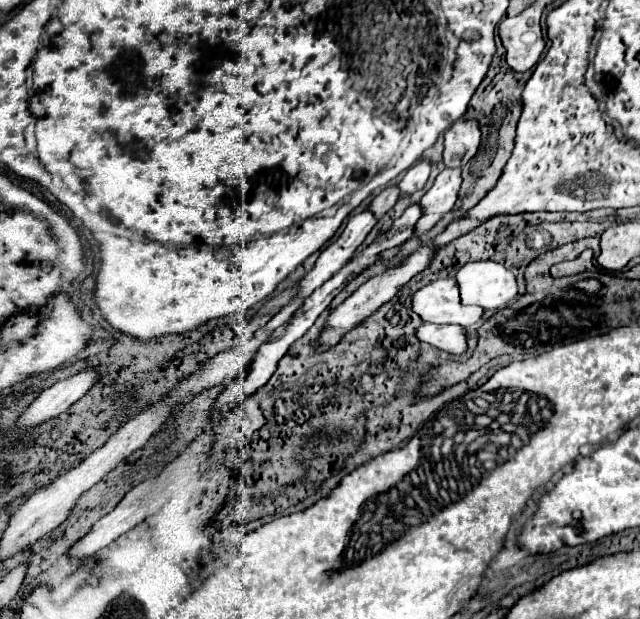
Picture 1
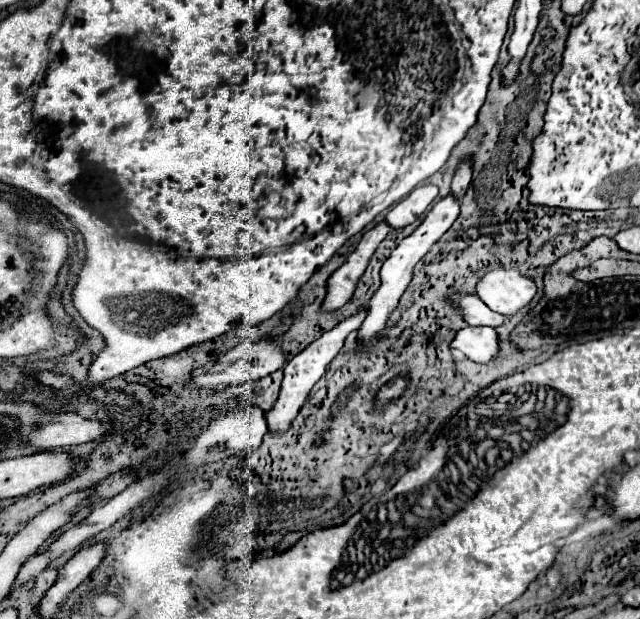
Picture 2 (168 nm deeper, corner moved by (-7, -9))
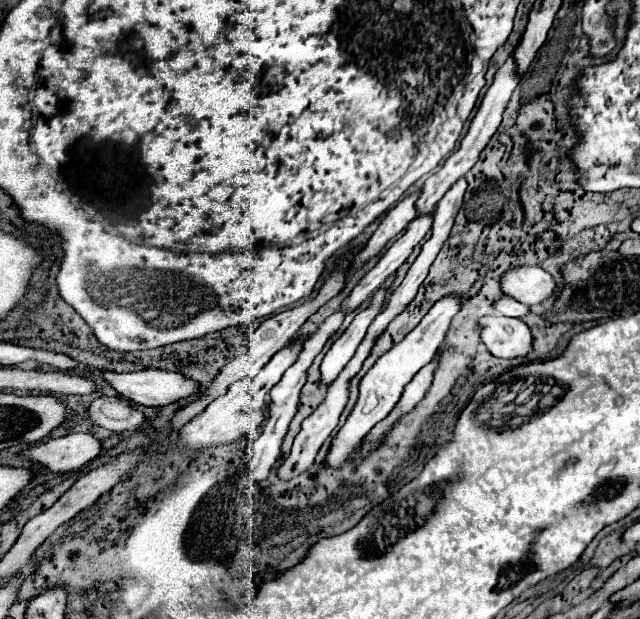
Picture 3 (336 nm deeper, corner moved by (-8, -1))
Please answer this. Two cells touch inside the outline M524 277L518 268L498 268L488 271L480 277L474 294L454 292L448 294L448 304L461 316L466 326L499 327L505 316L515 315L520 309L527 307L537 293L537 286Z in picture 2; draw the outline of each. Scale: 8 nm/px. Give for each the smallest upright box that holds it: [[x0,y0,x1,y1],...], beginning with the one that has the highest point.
[[474,268,537,316],[447,292,503,327]]

